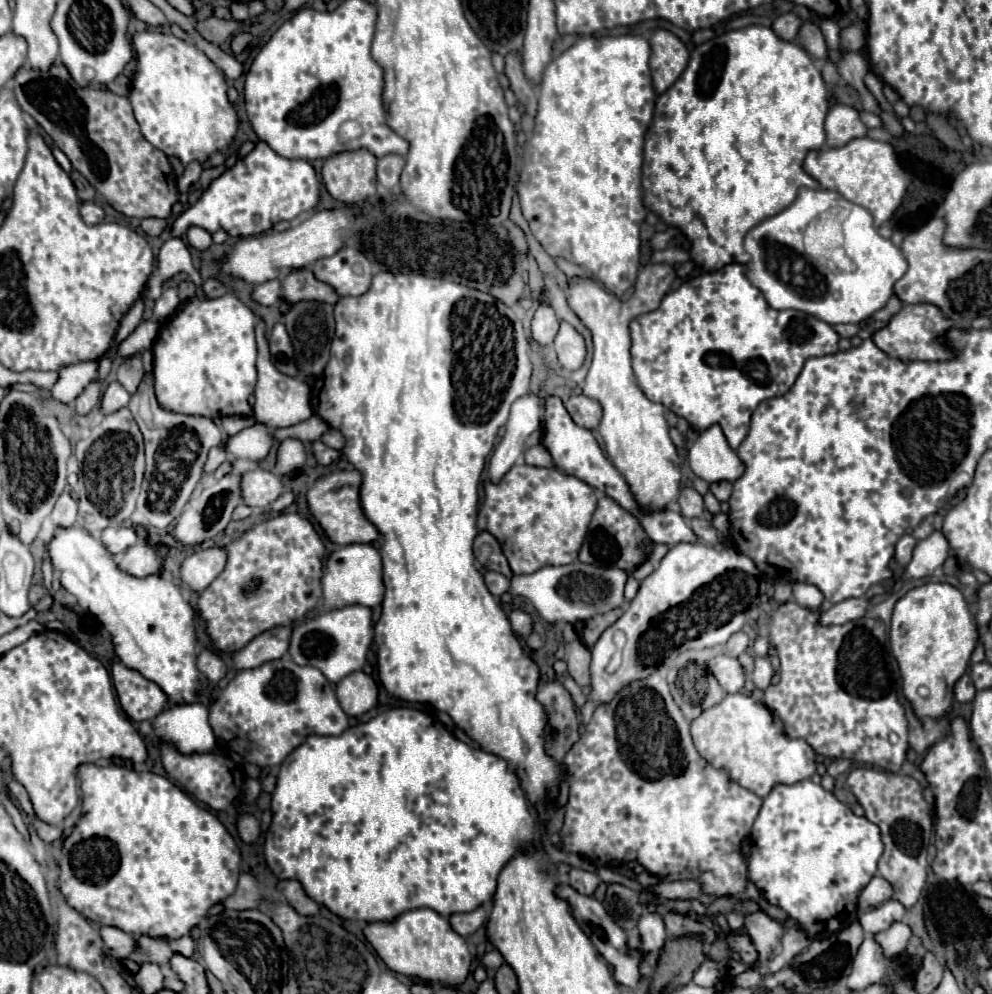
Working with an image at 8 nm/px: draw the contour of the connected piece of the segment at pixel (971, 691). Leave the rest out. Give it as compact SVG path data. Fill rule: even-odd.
M963 674L957 684L955 684L955 700L957 702L971 702L975 698L975 686L971 682L971 676L969 674Z

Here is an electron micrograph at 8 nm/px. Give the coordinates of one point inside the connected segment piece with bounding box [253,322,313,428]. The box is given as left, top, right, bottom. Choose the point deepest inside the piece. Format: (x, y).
(280, 401)

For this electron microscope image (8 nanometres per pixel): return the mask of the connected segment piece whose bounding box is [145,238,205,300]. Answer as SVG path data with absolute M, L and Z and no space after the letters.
M169 238L159 254L157 254L157 266L153 274L149 276L149 282L145 286L147 298L157 300L161 296L161 286L165 280L175 276L177 272L188 274L191 281L197 287L196 297L205 298L201 286L203 280L198 270L195 270L188 245L181 238Z

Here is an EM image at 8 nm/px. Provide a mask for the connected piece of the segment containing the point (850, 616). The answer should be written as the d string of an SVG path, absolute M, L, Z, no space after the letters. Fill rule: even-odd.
M849 598L849 600L843 600L839 604L833 604L831 608L823 610L821 612L821 618L819 622L821 624L845 624L849 620L855 620L855 618L861 618L867 614L869 610L869 600L867 598Z

